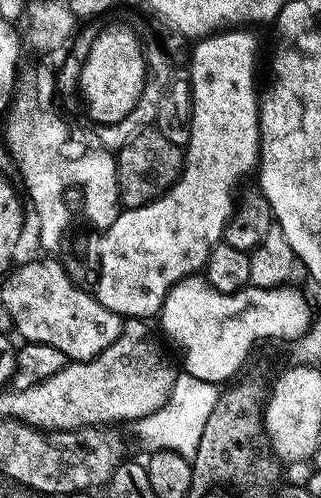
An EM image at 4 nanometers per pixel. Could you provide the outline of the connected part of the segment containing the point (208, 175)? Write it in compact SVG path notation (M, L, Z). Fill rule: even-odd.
M230 27L224 31L210 33L209 36L200 38L196 42L197 45L193 49L193 54L189 57L189 70L187 76L189 86L191 87L191 95L193 96L193 113L189 117L189 130L191 131L191 139L183 146L183 164L181 166L181 175L177 182L172 185L166 193L156 197L154 201L149 201L145 205L140 205L134 209L122 208L117 214L115 223L111 223L111 227L107 227L100 234L101 237L101 255L99 254L100 273L98 275L98 283L95 288L95 296L99 303L103 303L103 307L107 307L111 311L115 311L123 319L156 318L164 307L164 301L168 297L168 293L181 280L200 274L208 263L208 257L212 253L214 245L222 240L225 231L225 225L228 224L230 218L235 212L235 204L233 205L233 192L237 189L237 184L244 177L254 176L255 170L258 168L261 160L261 107L259 104L259 89L257 93L257 37L256 32L250 31L245 27Z

